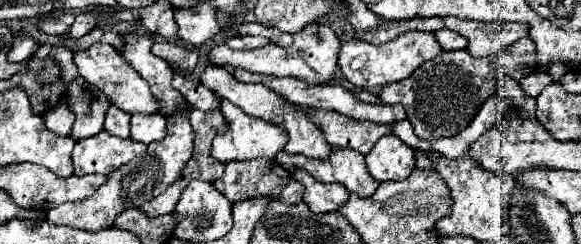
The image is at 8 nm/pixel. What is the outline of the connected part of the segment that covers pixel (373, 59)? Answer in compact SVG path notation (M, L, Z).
M407 31L399 35L395 41L383 43L383 45L371 45L365 41L351 39L345 43L339 51L339 69L343 77L353 83L359 89L377 89L381 85L403 81L409 77L417 67L421 67L425 61L437 57L441 53L441 45L437 43L433 33L421 33L421 31Z

